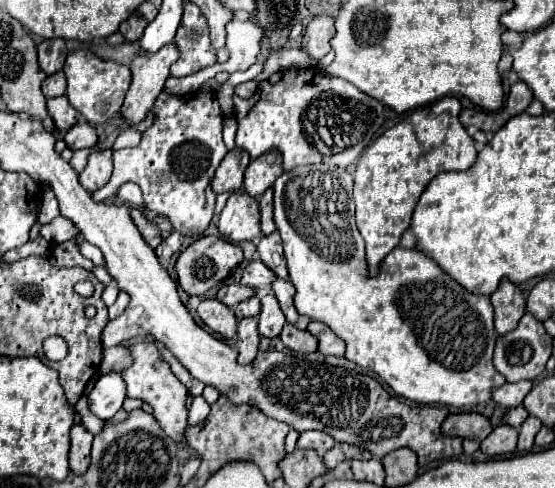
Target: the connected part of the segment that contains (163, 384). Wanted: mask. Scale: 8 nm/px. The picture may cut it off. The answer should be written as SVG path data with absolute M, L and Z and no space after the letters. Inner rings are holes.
M137 342L133 346L129 346L131 352L131 366L127 366L125 370L121 370L121 376L127 384L127 398L137 398L147 402L153 408L153 416L159 422L159 426L165 430L165 434L169 438L175 440L177 444L177 458L179 464L183 466L189 458L193 458L193 454L189 450L185 450L183 442L183 432L187 428L187 408L185 408L185 400L187 400L187 388L175 378L175 374L171 372L169 364L163 360L159 348L153 342Z

